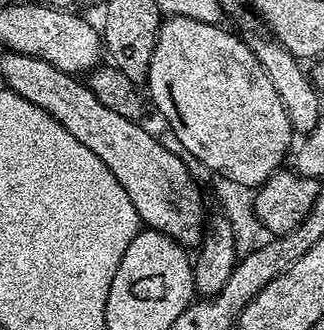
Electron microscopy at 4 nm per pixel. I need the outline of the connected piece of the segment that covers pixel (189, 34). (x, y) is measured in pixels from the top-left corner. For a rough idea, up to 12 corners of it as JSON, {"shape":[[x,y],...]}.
{"shape":[[168,16],[145,89],[188,158],[254,190],[292,148],[242,36]]}

